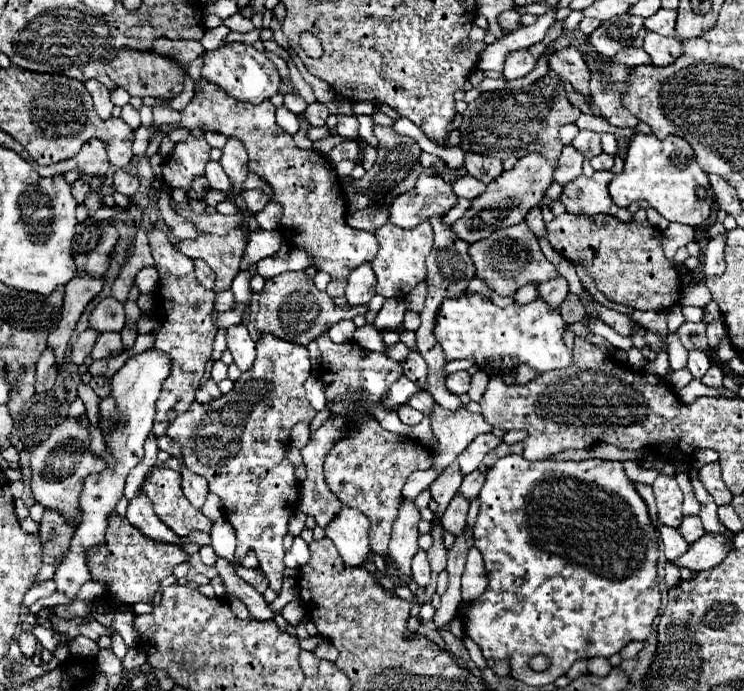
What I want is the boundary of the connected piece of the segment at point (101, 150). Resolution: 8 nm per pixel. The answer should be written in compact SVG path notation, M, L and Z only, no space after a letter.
M88 139L74 159L66 159L62 163L56 163L56 165L50 165L50 167L36 167L34 165L34 169L40 175L48 175L48 177L50 175L62 175L62 173L66 173L66 171L70 171L74 167L84 169L84 173L88 177L96 177L100 173L106 173L110 167L110 163L104 141L100 141L100 139Z

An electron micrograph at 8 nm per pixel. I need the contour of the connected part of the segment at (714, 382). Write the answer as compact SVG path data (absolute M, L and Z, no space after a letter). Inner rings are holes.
M712 365L708 369L708 373L702 377L702 383L708 387L722 387L722 377L724 377L724 373L722 373L720 365Z

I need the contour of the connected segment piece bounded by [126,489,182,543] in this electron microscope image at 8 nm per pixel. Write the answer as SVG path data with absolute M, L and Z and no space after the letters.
M140 489L136 493L136 497L128 503L126 509L126 519L132 521L134 527L138 527L146 537L152 539L160 539L160 541L168 541L168 543L182 543L182 539L178 539L154 513L148 497L144 497L144 491Z

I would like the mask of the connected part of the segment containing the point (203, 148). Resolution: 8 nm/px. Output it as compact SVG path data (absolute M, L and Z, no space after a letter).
M188 137L176 143L172 155L164 161L164 185L170 189L188 189L196 175L204 173L210 161L210 145L204 137Z

